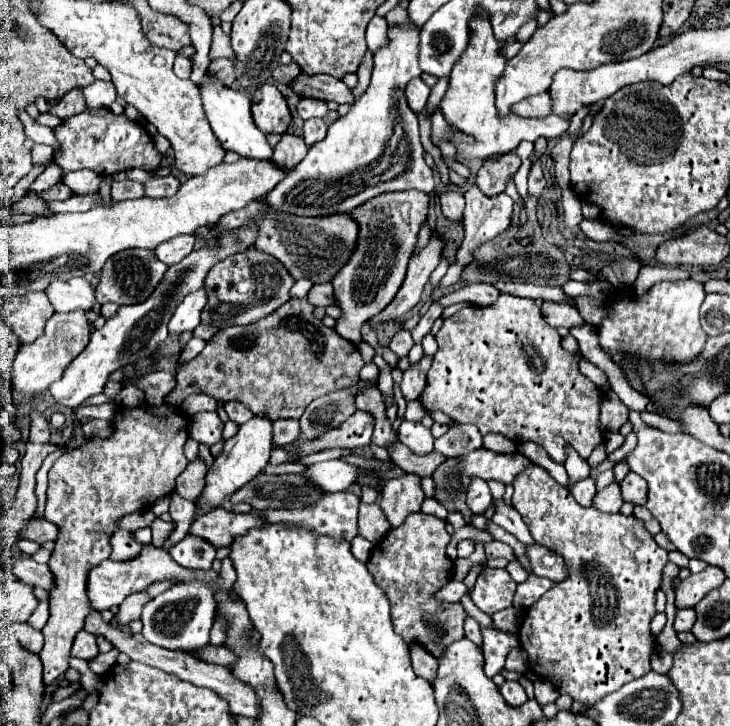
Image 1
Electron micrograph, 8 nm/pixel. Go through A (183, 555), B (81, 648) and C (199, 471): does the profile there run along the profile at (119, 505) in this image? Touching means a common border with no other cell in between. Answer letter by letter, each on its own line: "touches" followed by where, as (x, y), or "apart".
A: apart
B: touches (73, 640)
C: touches (178, 476)

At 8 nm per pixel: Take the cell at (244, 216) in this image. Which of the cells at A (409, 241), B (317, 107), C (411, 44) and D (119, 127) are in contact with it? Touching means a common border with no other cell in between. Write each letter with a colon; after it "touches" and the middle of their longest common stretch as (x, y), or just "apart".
A: touches (354, 247)
B: apart
C: touches (300, 215)
D: apart

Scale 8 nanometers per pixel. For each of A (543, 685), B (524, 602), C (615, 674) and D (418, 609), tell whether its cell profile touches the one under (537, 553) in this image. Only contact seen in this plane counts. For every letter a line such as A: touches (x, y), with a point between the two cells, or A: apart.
A: apart
B: touches (544, 577)
C: touches (562, 558)
D: apart

